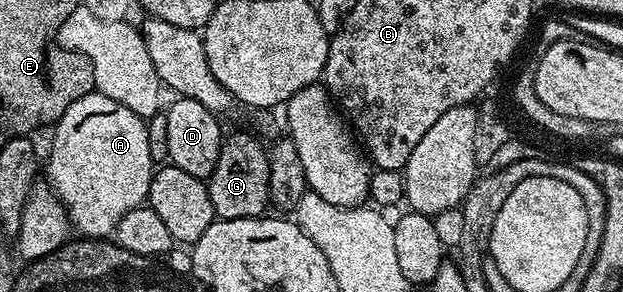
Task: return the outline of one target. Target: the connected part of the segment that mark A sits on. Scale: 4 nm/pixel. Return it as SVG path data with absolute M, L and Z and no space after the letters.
M92 93L73 101L73 105L69 105L58 123L54 124L53 131L55 136L51 139L51 156L45 159L46 182L67 211L70 226L74 230L76 227L79 230L76 232L83 237L106 239L114 236L123 215L147 203L153 160L149 153L144 116L135 115L133 109L125 109L125 105L113 101L113 97Z

